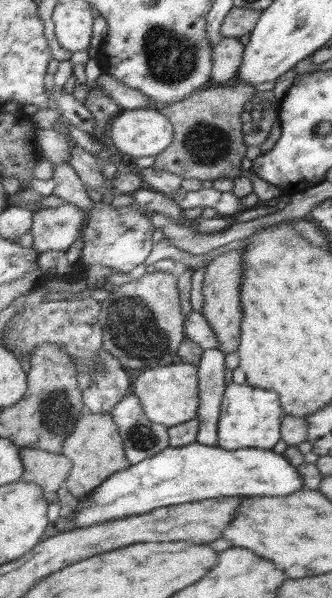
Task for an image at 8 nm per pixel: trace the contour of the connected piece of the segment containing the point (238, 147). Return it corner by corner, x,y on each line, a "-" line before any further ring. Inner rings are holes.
237,82
234,86
202,88
181,101
158,108
172,123
174,136
171,145
156,155
153,169
171,171
183,178
201,181
237,178
247,164
241,114
247,101
256,101
254,86

